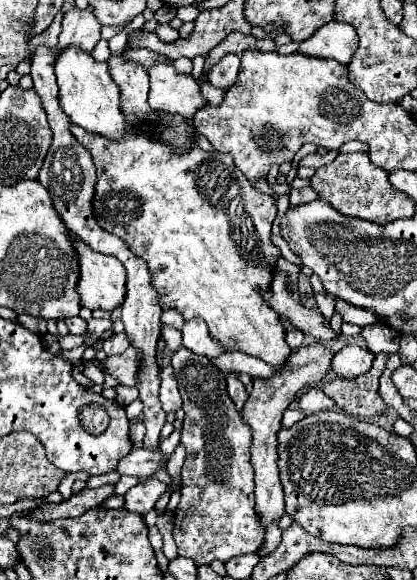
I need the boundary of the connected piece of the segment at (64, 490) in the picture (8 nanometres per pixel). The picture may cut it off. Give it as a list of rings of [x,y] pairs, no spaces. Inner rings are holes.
[[[73,473],[73,475],[65,475],[65,479],[61,479],[61,483],[59,483],[59,493],[66,500],[69,495],[72,495],[71,485],[77,481],[77,479],[83,479],[83,481],[87,481],[91,475],[87,475],[87,473]]]

